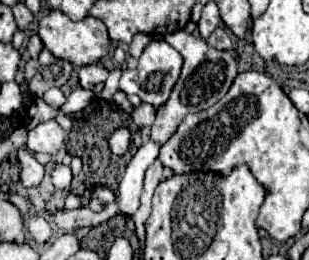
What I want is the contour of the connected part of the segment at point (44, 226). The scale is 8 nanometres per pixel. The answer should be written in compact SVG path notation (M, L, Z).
M30 214L30 220L28 220L28 230L30 230L30 234L34 236L34 240L38 242L38 244L44 244L44 242L48 242L50 240L50 236L52 236L52 230L50 230L50 224L46 222L46 218L44 216L40 216L40 214Z

